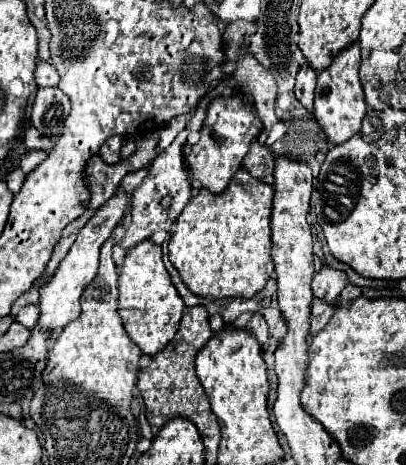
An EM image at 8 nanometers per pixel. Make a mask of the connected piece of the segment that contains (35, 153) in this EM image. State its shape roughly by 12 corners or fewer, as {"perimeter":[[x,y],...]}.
{"perimeter":[[27,150],[19,168],[29,174],[45,160],[45,150]]}

